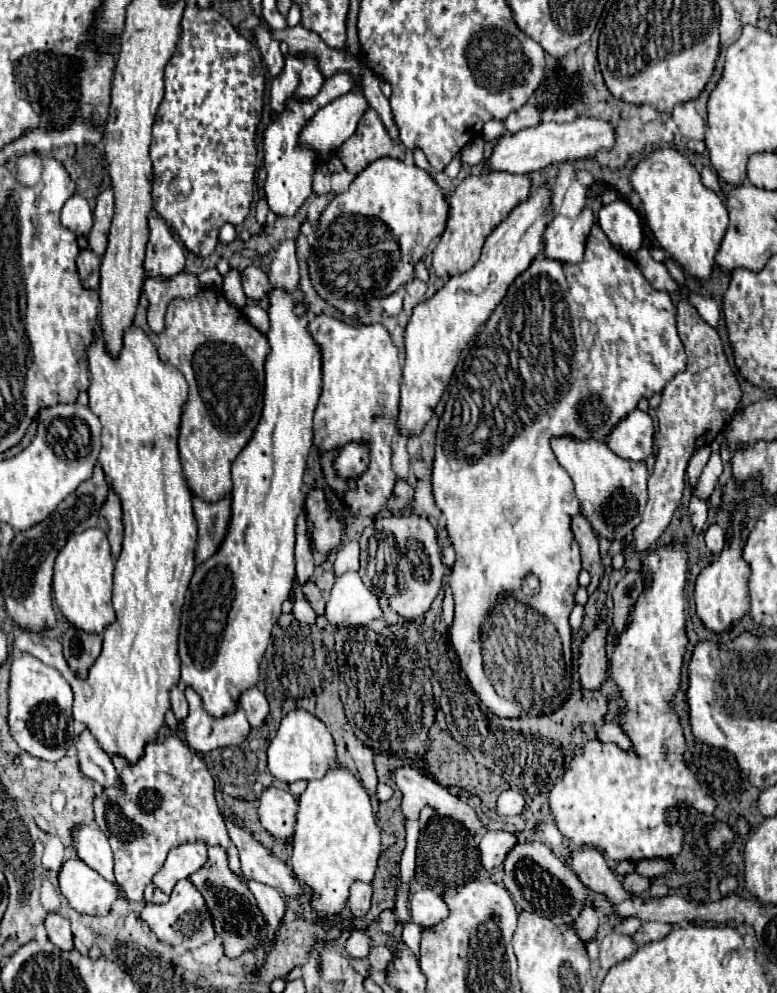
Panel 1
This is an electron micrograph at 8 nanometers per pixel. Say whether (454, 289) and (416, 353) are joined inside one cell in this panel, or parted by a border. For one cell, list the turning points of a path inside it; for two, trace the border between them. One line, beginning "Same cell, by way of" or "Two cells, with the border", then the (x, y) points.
Same cell, by way of (416, 351)

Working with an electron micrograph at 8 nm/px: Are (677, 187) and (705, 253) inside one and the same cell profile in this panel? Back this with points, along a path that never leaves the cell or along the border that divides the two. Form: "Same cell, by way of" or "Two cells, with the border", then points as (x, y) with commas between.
Same cell, by way of (699, 244)

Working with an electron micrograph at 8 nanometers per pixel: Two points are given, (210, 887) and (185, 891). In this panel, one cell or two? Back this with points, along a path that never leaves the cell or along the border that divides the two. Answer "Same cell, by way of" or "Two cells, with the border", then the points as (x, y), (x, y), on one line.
Two cells, with the border (190, 878), (196, 889), (200, 890), (200, 893), (204, 896), (204, 901), (207, 903), (208, 913), (211, 913), (217, 936)

